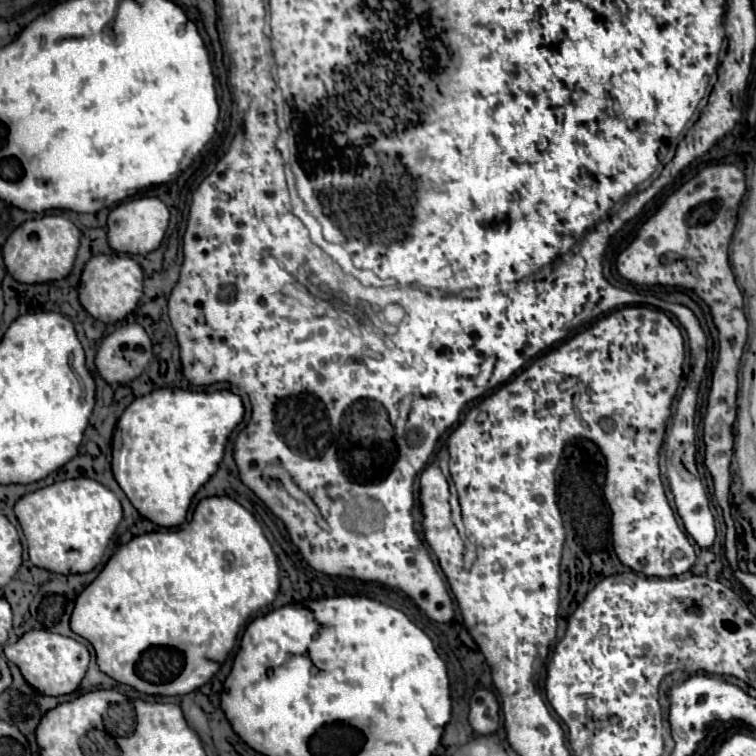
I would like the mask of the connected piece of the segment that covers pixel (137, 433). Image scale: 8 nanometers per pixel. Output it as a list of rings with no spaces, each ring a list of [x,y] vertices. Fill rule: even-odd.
[[[155,389],[135,399],[117,421],[115,433],[121,433],[121,445],[113,451],[113,475],[133,507],[159,527],[177,527],[185,521],[193,495],[217,471],[231,431],[241,423],[243,401],[229,389],[221,391],[185,391]]]

